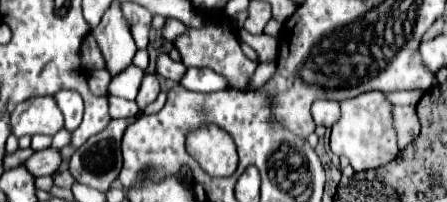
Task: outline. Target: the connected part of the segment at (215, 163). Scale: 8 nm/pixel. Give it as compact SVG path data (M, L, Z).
M217 124L187 130L185 136L189 156L211 178L227 178L237 170L239 158L237 154L223 154L223 140L227 140L227 132Z

